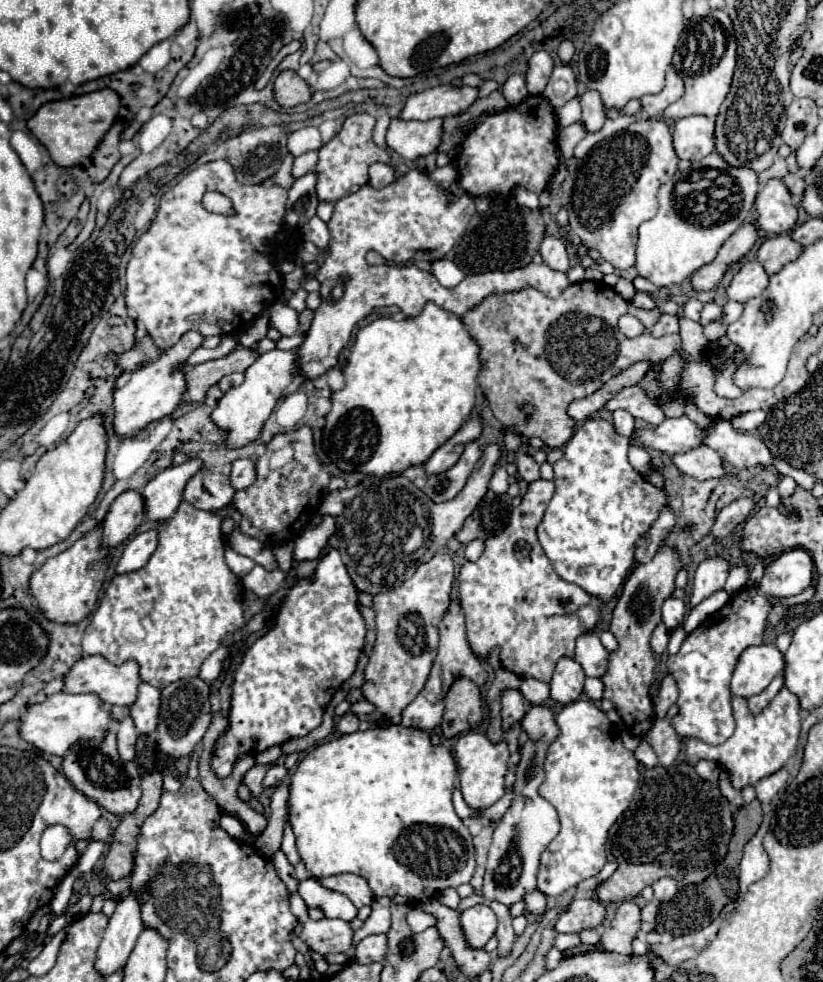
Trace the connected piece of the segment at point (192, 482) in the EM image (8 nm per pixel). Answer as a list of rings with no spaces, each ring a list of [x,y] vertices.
[[[204,470],[188,480],[182,500],[186,500],[198,510],[218,510],[230,504],[232,496],[234,496],[234,488],[230,486],[228,476]]]

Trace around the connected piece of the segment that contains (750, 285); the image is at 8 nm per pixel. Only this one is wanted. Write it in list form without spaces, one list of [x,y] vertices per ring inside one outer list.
[[[752,260],[752,262],[746,262],[734,274],[732,282],[726,288],[726,294],[734,302],[746,302],[758,296],[766,286],[768,286],[768,274],[756,260]]]

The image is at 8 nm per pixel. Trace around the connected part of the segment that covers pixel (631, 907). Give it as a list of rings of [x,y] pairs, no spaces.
[[[624,900],[612,920],[612,926],[608,926],[602,934],[602,948],[610,950],[610,952],[618,952],[618,954],[632,954],[632,938],[636,936],[640,928],[640,908],[630,902]]]

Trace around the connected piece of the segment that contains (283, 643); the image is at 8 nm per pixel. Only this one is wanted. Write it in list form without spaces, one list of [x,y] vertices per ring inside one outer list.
[[[328,550],[322,554],[318,558],[316,570],[308,578],[294,580],[292,588],[276,606],[272,620],[272,628],[244,652],[242,662],[234,670],[228,730],[218,736],[212,756],[212,770],[218,778],[228,778],[234,762],[240,756],[256,756],[270,746],[284,744],[290,738],[306,736],[310,730],[318,728],[334,692],[356,670],[358,656],[362,654],[366,642],[366,624],[360,614],[358,590],[354,588],[354,582],[348,576],[338,550]]]

